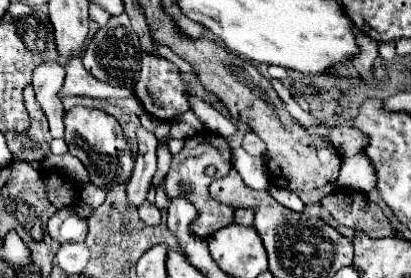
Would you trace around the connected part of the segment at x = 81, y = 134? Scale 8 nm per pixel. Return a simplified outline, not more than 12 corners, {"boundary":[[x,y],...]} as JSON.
{"boundary":[[101,109],[65,113],[65,143],[95,187],[129,183],[135,159]]}

